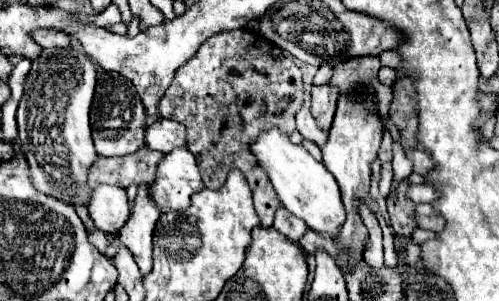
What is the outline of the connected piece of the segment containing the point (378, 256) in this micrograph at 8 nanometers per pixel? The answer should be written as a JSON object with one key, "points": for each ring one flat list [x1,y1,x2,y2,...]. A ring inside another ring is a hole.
{"points":[[364,204,360,206,360,216,362,216,362,222,366,224,368,228,368,242,366,242,366,250,364,250,364,262,376,270,380,270,384,266,384,260,382,260,382,230,380,230,380,224,376,220,376,216,370,212,370,208]]}

